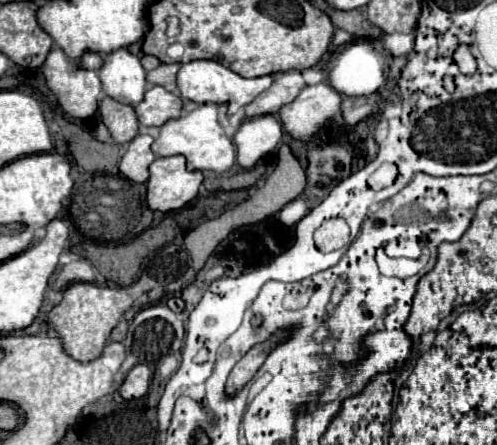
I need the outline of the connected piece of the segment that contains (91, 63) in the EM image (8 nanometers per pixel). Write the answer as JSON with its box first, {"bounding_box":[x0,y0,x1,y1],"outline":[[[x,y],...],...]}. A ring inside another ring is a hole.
{"bounding_box":[79,52,103,70],"outline":[[[85,52],[79,58],[79,66],[87,66],[87,70],[99,70],[103,64],[103,58],[97,52]]]}

